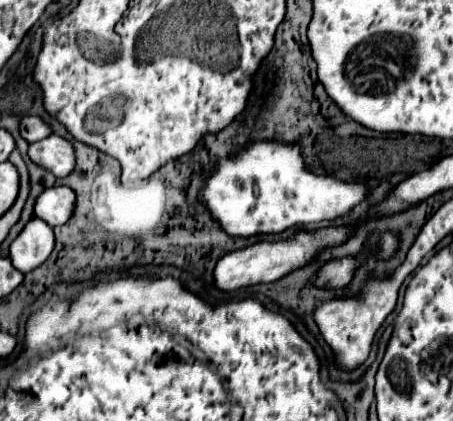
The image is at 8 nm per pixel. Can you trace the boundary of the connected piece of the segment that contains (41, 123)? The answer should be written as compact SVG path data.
M24 117L20 123L20 133L28 143L40 141L52 133L52 127L42 117Z

